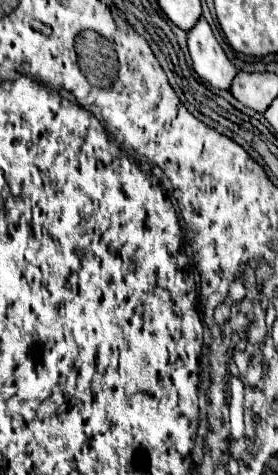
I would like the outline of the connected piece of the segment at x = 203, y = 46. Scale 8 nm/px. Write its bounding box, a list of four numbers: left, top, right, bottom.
[186,16,238,90]

